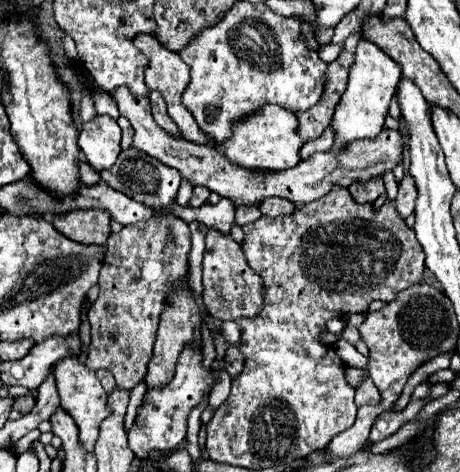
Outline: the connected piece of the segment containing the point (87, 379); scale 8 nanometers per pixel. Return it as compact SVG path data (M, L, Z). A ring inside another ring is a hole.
M63 358L55 364L55 380L57 380L57 390L61 396L61 406L67 410L67 414L75 420L79 428L79 442L87 452L93 452L95 440L99 436L99 424L109 416L109 402L107 402L107 392L103 390L101 382L97 380L95 372L89 370L87 366L79 364L77 358Z

